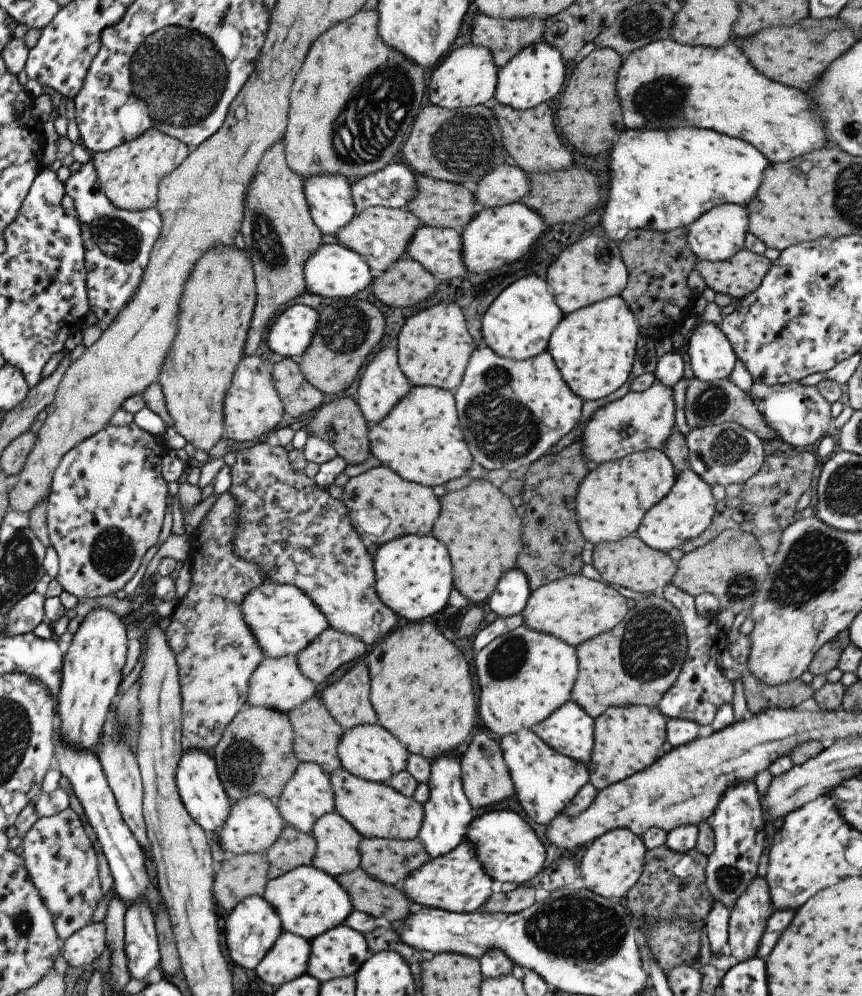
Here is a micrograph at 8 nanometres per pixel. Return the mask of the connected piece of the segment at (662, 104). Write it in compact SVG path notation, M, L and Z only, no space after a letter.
M671 38L648 42L644 47L630 51L630 53L623 58L619 70L617 71L615 88L621 114L623 114L622 123L625 128L667 129L679 128L679 126L693 126L693 128L709 129L755 146L755 148L767 158L769 163L785 162L785 160L795 159L795 156L799 156L799 154L801 154L799 158L802 159L811 151L827 146L826 139L824 138L824 125L820 117L816 114L816 107L809 102L807 94L800 90L795 90L793 87L788 87L778 82L771 82L771 80L759 76L759 74L747 64L745 56L741 56L741 54L737 52L737 48L733 48L733 46L723 46L723 48L719 48L719 50L715 50L715 48L701 48L701 46L681 46L681 44L673 42Z

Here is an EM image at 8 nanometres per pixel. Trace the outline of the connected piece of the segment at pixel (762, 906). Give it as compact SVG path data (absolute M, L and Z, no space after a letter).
M753 877L729 910L727 942L731 956L740 963L754 956L767 918L774 911L765 879Z

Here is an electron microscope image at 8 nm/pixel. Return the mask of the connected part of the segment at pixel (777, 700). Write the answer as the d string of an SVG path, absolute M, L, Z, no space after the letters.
M746 668L741 669L741 682L746 708L756 715L769 707L794 709L803 700L811 698L814 690L809 684L795 679L777 687L770 687L758 681Z

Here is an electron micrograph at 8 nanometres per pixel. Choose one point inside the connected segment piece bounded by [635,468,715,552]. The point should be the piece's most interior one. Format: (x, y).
(686, 510)

